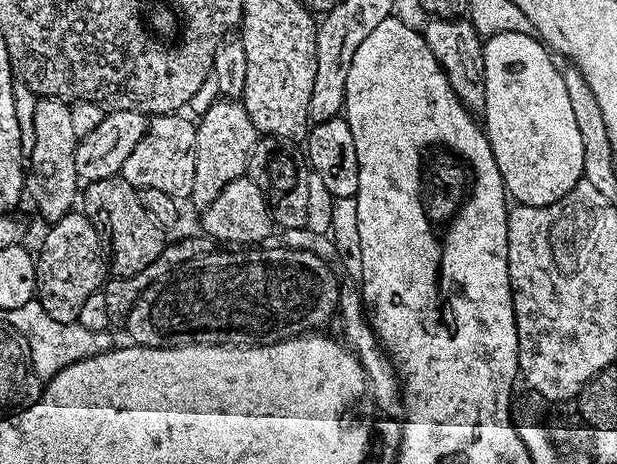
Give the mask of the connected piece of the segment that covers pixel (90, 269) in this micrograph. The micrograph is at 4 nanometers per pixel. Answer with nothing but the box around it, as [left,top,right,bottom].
[35,209,107,323]

